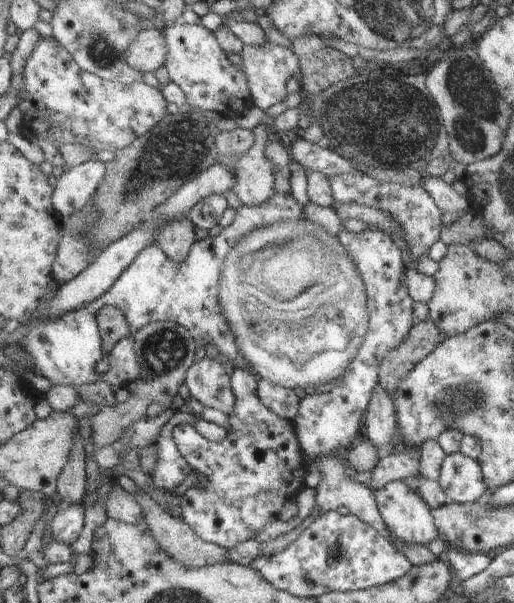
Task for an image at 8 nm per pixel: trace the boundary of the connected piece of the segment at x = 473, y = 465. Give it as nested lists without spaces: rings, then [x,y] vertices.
[[[458,451],[443,458],[437,482],[452,503],[473,503],[487,493],[478,463]]]

